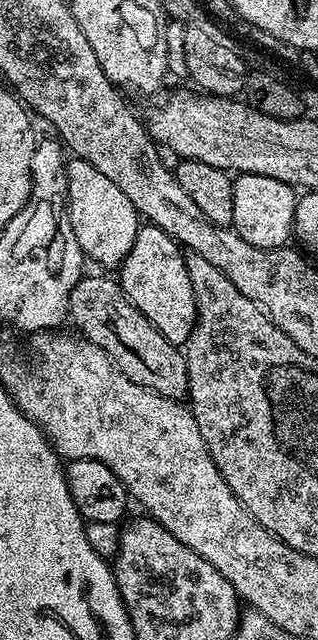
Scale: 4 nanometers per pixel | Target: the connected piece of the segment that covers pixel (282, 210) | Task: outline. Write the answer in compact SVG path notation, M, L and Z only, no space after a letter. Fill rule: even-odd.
M241 173L232 183L231 228L254 247L278 249L287 246L294 233L297 200L298 193L293 186L266 175Z

